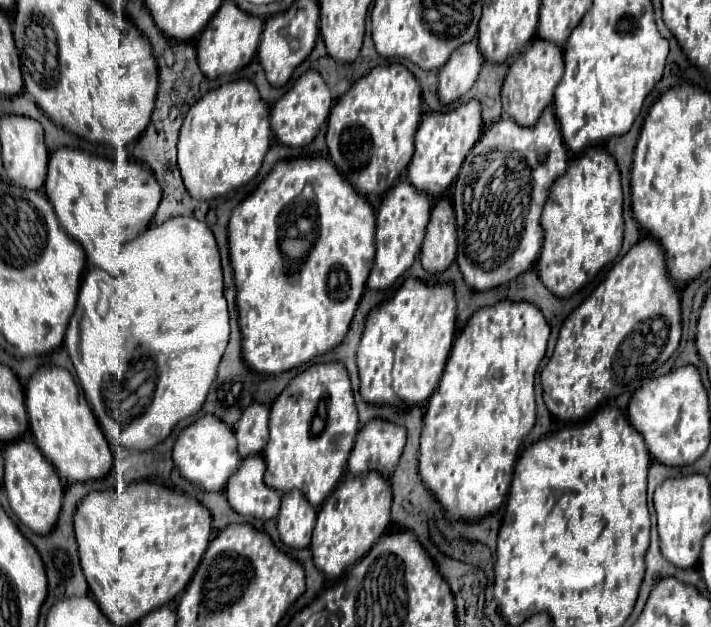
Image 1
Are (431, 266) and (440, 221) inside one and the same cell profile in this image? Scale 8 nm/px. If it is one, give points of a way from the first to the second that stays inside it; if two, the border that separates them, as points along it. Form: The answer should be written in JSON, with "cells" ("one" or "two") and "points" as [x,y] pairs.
{"cells":"one","points":[[430,253]]}

